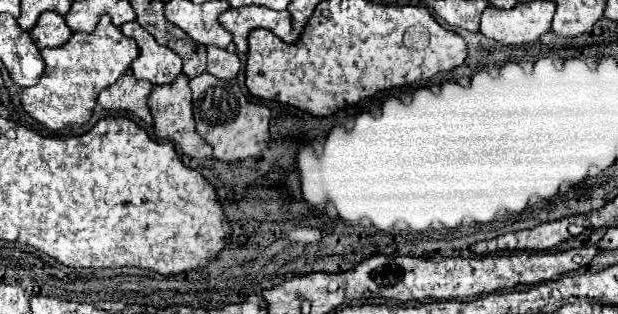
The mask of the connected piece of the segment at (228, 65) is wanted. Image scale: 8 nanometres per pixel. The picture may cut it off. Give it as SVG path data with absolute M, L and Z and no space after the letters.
M208 47L208 67L206 73L218 79L232 79L240 69L240 59L236 53L230 53L220 47Z

